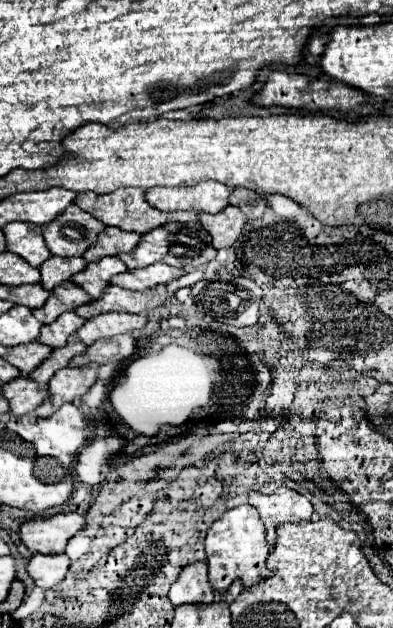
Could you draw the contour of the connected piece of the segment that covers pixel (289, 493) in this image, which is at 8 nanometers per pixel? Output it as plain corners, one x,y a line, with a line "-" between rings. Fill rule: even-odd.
280,486
270,496
260,494
260,492
250,492
248,504
258,510
258,514
266,526
266,538
268,538
270,546
276,544
276,526
280,522
298,524
298,522
312,518
312,504
308,502
308,498
286,486

